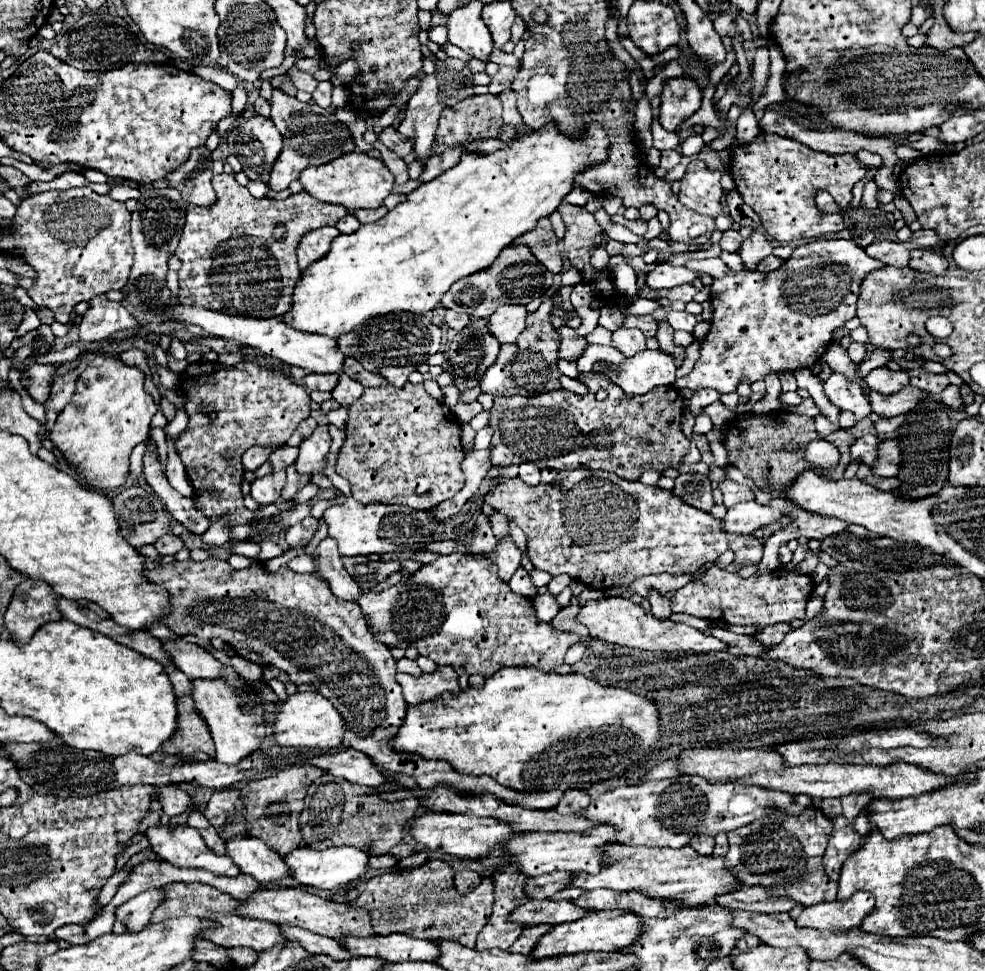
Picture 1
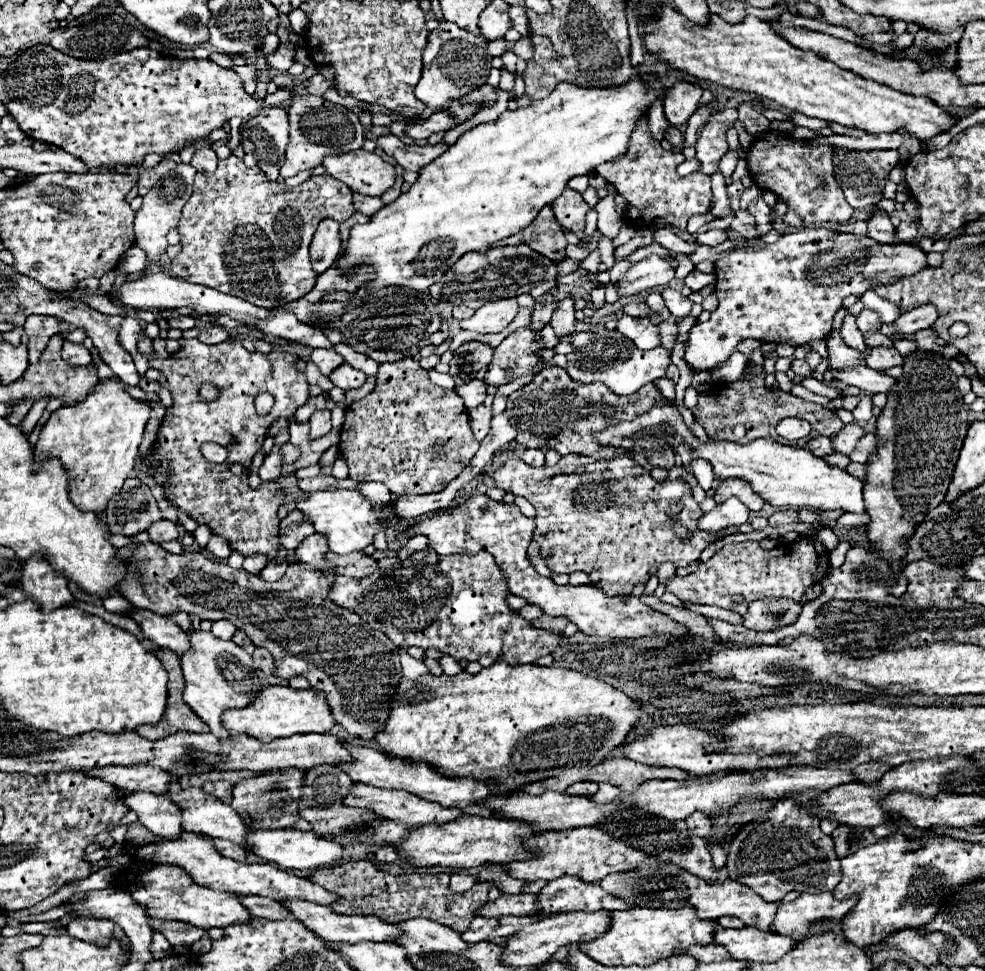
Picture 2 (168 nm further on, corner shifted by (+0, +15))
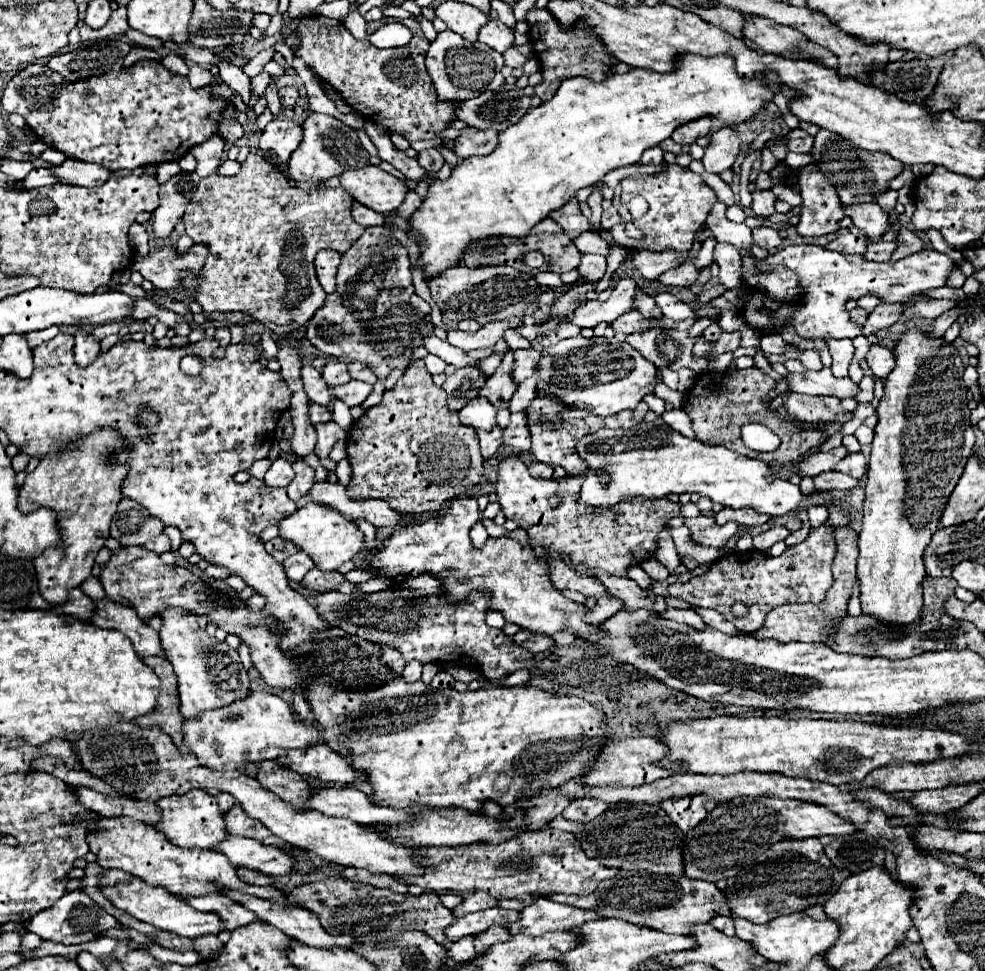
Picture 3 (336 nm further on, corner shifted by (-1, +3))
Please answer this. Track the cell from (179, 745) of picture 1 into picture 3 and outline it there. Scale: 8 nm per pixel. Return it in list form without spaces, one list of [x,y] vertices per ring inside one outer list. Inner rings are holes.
[[[151,656],[143,660],[147,666],[155,670],[155,674],[161,678],[161,696],[157,702],[155,712],[149,716],[141,716],[141,720],[135,720],[141,728],[159,728],[165,734],[171,736],[175,746],[183,744],[183,716],[179,712],[179,692],[177,692],[177,678],[173,672],[173,666],[165,656]]]

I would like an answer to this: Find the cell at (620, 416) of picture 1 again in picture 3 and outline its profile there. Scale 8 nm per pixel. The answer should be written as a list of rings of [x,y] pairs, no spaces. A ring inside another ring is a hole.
[[[541,392],[525,408],[527,426],[531,432],[531,440],[533,440],[531,454],[539,462],[565,468],[567,474],[581,474],[585,468],[585,462],[577,454],[577,444],[583,436],[587,436],[589,432],[595,432],[597,428],[631,428],[631,426],[637,426],[643,422],[647,412],[649,412],[649,406],[641,400],[641,404],[637,404],[635,410],[625,410],[625,412],[619,412],[617,416],[607,416],[607,418],[601,418],[601,416],[593,418],[593,414],[589,410],[571,408],[567,404],[561,404],[561,400],[557,400],[555,396],[549,396],[549,392]]]

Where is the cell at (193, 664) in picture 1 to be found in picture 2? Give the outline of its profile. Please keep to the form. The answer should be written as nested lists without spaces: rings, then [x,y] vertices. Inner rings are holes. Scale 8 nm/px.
[[[130,608],[126,614],[132,620],[136,620],[136,624],[142,630],[144,640],[150,640],[162,648],[170,648],[178,656],[188,650],[188,646],[190,646],[188,634],[180,626],[176,626],[170,618],[166,618],[162,614],[154,614],[150,610],[138,610],[138,608]]]

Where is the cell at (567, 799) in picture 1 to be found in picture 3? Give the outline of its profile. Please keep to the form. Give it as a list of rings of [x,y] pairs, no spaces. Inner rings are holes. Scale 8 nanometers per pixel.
[[[575,798],[563,810],[563,818],[577,820],[577,822],[589,822],[595,816],[599,816],[601,812],[605,812],[605,808],[609,808],[609,806],[597,798]]]

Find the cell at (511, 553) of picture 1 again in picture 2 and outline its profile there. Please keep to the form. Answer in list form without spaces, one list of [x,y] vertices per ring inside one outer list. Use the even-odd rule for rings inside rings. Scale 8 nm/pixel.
[[[474,492],[464,504],[460,504],[456,508],[440,512],[440,514],[434,514],[432,518],[420,520],[420,522],[416,522],[416,524],[412,524],[408,528],[408,536],[416,536],[416,534],[426,536],[428,538],[428,546],[432,550],[436,550],[438,554],[478,554],[480,550],[488,550],[494,556],[494,560],[500,566],[500,570],[504,572],[510,594],[520,596],[528,604],[534,604],[534,606],[542,608],[542,612],[548,614],[548,616],[564,616],[564,618],[568,618],[572,624],[578,626],[580,632],[584,632],[588,636],[642,638],[655,637],[658,634],[676,634],[676,636],[684,636],[686,634],[686,628],[682,624],[678,624],[672,618],[668,618],[666,614],[656,612],[650,606],[642,604],[640,598],[636,598],[636,596],[614,596],[614,598],[610,598],[602,590],[598,590],[596,586],[558,586],[558,584],[554,584],[552,578],[540,576],[532,568],[528,558],[526,558],[526,550],[528,550],[528,544],[532,540],[532,532],[534,532],[534,520],[526,518],[514,504],[494,502],[486,494],[480,494],[480,492]]]

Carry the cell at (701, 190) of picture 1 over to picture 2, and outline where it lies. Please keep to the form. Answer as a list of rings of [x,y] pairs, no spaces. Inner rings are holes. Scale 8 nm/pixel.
[[[728,108],[714,112],[708,120],[708,124],[700,130],[698,142],[696,142],[696,158],[702,162],[700,172],[712,174],[718,168],[720,158],[728,152],[726,142],[726,130],[734,126],[738,120],[738,110]]]

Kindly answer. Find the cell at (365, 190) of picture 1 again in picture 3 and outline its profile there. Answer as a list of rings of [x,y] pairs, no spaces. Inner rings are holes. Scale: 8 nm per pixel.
[[[371,164],[343,172],[339,176],[339,182],[341,188],[345,188],[357,202],[379,214],[397,210],[407,194],[407,186],[399,178],[387,174],[381,170],[381,166]]]

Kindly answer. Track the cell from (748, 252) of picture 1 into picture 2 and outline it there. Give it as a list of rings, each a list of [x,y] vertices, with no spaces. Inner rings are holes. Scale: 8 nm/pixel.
[[[762,196],[750,202],[748,212],[756,218],[756,228],[758,228],[762,234],[766,234],[768,230],[772,230],[772,224],[770,224],[770,208],[768,208],[768,204],[764,202]]]

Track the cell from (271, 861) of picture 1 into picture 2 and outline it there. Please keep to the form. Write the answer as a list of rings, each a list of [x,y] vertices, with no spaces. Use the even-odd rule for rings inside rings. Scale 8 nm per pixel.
[[[172,776],[170,780],[170,788],[168,788],[168,796],[170,800],[176,802],[176,806],[180,806],[180,810],[184,812],[182,816],[182,824],[184,824],[184,830],[186,832],[194,832],[194,834],[206,834],[210,838],[226,838],[226,840],[232,840],[240,846],[246,848],[246,834],[248,834],[248,828],[244,826],[242,818],[236,814],[234,808],[230,808],[228,804],[224,804],[222,800],[218,800],[216,796],[212,794],[206,794],[202,788],[188,788],[188,790],[182,790],[180,784],[178,784],[178,776]]]

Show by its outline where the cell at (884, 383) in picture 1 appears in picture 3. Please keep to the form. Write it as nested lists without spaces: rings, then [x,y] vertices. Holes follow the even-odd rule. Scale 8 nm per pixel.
[[[871,346],[865,360],[877,378],[887,378],[889,372],[895,368],[895,356],[881,346]]]

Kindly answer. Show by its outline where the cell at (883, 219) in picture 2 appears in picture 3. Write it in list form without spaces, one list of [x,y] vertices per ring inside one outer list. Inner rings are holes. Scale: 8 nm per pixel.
[[[857,204],[857,206],[845,206],[845,214],[851,216],[853,224],[863,230],[865,236],[873,236],[871,242],[879,242],[889,228],[889,216],[881,206],[873,204]]]

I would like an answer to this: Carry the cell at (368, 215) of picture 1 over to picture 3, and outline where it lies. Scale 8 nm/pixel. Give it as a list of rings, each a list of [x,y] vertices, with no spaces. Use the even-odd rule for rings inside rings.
[[[353,202],[351,214],[353,214],[355,222],[361,224],[361,226],[365,226],[365,228],[367,228],[367,226],[381,226],[381,224],[383,224],[383,214],[373,212],[371,208],[367,208],[367,206],[359,204],[359,202]]]

